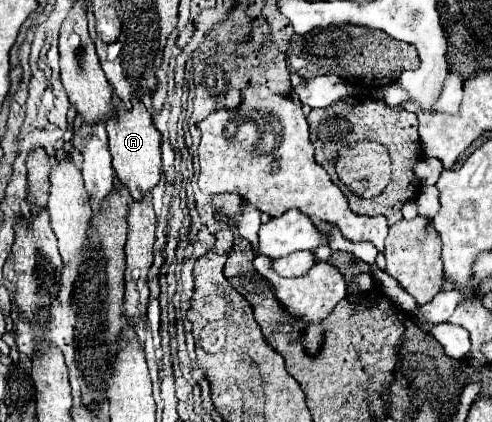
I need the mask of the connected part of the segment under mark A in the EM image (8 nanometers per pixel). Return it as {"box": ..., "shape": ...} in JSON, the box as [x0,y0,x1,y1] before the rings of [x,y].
{"box":[108,100,162,200],"shape":[[[136,100],[132,110],[126,110],[120,102],[114,116],[108,120],[108,142],[112,154],[112,166],[122,186],[130,192],[132,200],[140,200],[150,194],[162,178],[162,158],[160,158],[160,132],[156,130],[146,106]]]}

